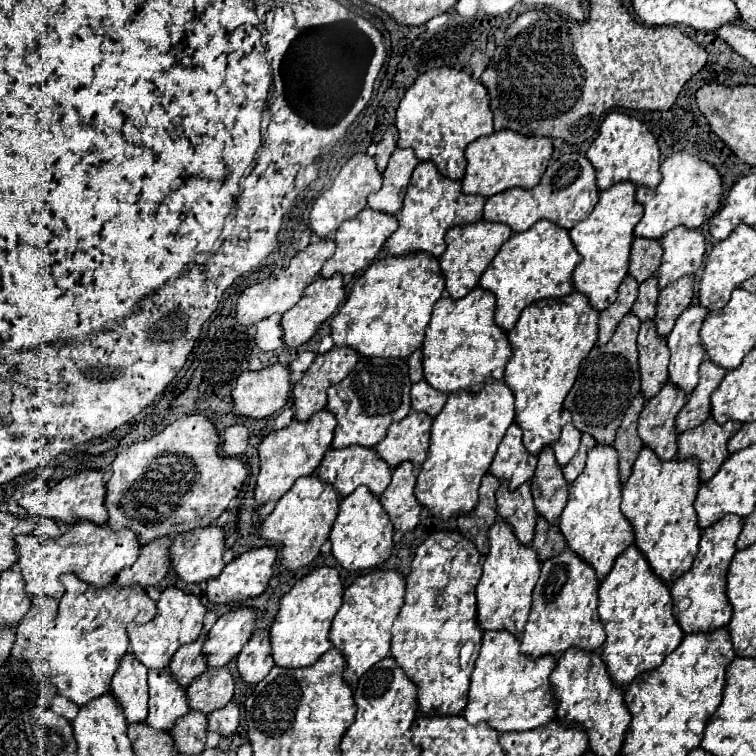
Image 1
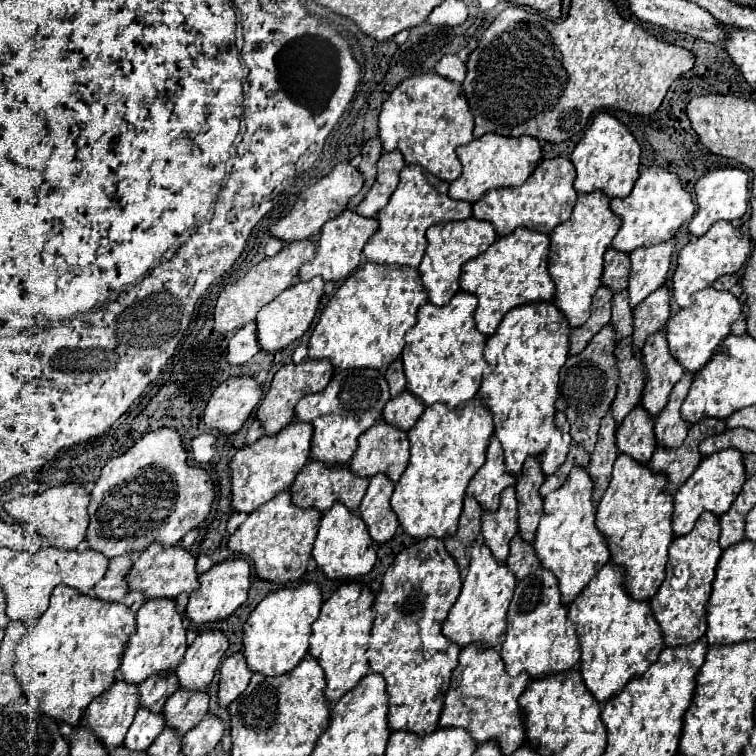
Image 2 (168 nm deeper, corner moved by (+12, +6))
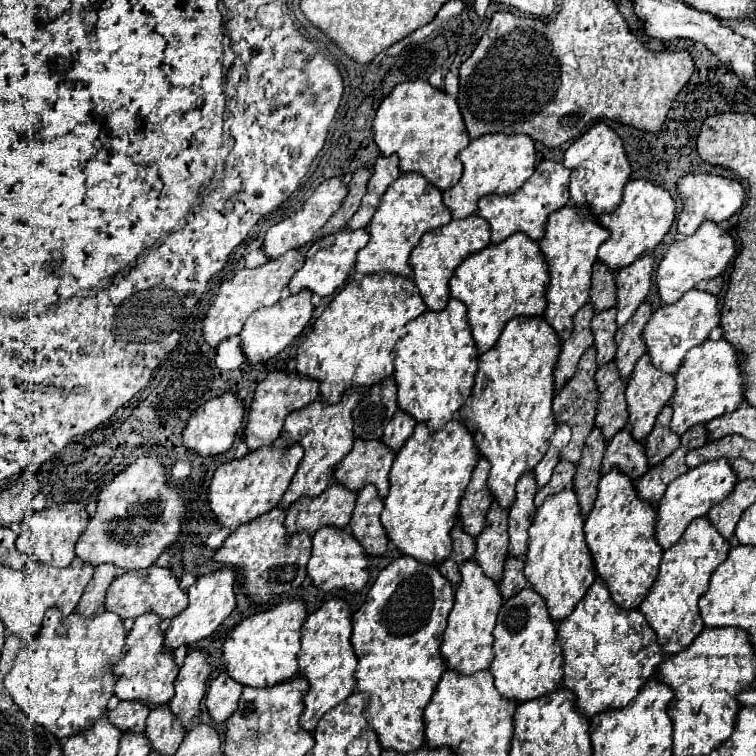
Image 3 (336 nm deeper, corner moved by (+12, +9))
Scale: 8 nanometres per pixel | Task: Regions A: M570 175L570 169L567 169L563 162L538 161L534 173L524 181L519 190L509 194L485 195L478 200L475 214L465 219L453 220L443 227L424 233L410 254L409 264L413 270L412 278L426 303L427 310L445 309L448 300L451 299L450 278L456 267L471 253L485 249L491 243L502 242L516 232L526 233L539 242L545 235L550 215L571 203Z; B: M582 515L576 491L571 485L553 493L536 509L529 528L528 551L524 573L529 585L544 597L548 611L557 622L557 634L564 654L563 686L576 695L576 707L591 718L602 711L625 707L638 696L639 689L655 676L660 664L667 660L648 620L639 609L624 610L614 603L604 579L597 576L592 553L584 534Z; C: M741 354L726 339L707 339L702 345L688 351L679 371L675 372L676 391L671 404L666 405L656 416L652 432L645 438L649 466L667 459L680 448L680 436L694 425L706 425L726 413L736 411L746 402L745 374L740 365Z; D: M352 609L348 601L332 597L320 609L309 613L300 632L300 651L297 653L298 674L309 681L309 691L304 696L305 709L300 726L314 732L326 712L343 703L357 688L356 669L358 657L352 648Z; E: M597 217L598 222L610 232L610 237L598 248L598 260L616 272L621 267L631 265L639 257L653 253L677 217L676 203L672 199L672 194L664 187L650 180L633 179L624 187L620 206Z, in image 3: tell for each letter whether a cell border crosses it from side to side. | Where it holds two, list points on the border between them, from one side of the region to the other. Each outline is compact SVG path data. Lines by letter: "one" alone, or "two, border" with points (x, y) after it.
A: two, border (476, 213), (488, 223), (491, 242)
B: two, border (596, 575), (572, 610), (557, 622)
C: two, border (671, 404), (672, 414), (669, 427), (679, 436)
D: one
E: one

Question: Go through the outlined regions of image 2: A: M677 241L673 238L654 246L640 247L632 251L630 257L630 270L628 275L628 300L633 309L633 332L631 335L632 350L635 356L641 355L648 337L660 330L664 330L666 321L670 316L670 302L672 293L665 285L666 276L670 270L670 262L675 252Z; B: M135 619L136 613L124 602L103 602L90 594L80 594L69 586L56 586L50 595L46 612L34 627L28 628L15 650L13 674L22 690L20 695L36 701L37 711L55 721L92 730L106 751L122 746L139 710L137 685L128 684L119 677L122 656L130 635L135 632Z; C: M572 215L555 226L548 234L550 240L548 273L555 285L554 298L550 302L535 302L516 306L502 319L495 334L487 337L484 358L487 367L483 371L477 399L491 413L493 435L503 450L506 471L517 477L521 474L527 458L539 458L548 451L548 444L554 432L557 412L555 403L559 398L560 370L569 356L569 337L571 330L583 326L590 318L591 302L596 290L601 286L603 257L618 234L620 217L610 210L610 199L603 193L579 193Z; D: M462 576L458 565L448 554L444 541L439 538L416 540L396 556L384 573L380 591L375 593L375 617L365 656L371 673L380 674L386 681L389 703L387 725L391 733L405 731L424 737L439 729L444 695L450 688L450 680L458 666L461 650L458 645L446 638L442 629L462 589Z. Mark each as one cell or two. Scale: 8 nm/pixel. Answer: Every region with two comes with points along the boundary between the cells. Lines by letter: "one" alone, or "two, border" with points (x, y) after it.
A: two, border (664, 285), (662, 284), (652, 291), (633, 309)
B: two, border (118, 676), (107, 689), (86, 706), (79, 724)
C: two, border (551, 301), (564, 316), (571, 329)
D: one

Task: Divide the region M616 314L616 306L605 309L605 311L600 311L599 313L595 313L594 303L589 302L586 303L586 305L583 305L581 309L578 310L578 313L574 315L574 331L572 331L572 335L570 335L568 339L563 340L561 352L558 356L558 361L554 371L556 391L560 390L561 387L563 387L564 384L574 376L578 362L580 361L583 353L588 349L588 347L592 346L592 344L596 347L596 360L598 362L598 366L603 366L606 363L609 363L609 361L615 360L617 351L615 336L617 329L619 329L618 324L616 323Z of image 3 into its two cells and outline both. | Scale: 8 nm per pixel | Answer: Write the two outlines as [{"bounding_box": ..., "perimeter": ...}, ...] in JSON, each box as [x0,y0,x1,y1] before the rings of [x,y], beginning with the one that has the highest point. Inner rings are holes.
[{"bounding_box":[554,302,594,391],"perimeter":[[[589,302],[574,315],[574,331],[568,339],[563,340],[554,371],[556,391],[574,376],[583,353],[594,343],[594,332],[591,326],[594,314],[594,303]]]},{"bounding_box":[592,307,618,366],"perimeter":[[[610,307],[605,311],[594,314],[592,318],[592,331],[594,332],[594,345],[596,347],[596,360],[598,366],[603,366],[615,360],[617,351],[615,336],[618,328],[616,323],[617,307]]]}]

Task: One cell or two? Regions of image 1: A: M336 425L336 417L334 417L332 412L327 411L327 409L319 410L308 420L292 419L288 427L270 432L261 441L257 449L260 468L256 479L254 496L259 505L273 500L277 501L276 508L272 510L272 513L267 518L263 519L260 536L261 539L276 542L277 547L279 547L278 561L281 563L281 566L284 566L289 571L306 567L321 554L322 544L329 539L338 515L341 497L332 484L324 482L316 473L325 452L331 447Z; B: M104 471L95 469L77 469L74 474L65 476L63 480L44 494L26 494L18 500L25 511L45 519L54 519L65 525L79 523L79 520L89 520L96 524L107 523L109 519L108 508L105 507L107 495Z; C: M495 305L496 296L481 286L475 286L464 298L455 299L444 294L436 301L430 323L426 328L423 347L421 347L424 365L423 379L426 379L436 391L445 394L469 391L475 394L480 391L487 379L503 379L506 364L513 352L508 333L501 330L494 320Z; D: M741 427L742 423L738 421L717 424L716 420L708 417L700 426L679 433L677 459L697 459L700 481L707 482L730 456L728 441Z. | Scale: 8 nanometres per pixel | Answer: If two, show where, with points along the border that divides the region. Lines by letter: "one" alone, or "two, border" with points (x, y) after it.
A: two, border (315, 473), (312, 472), (300, 476), (276, 500)
B: one
C: one
D: one

